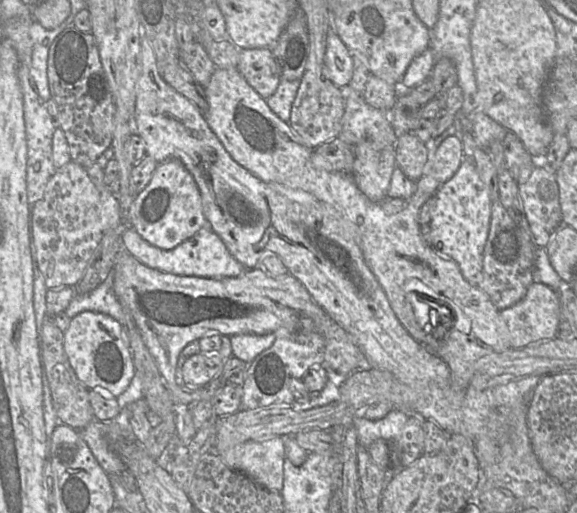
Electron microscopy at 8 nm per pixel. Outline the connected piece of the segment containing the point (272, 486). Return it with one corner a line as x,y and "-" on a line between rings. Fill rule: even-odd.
268,437
263,440
252,440
239,443
225,451
211,451
217,454
229,468
241,472
265,489
281,492
283,487
283,464
285,459
285,444
282,437

